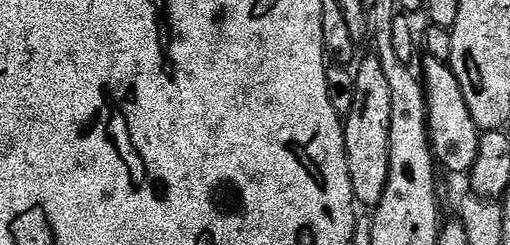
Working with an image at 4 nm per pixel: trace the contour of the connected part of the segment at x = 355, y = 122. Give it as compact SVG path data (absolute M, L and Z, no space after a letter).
M368 54L354 69L357 94L353 97L353 110L345 118L343 137L349 166L349 182L353 182L353 194L360 205L376 206L381 202L383 187L390 170L389 132L390 96L381 62L374 54Z

